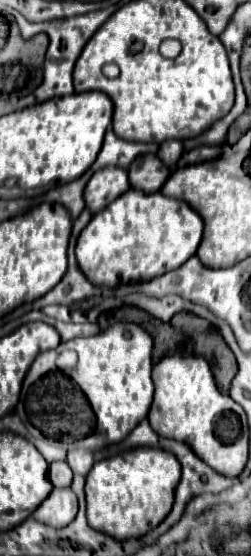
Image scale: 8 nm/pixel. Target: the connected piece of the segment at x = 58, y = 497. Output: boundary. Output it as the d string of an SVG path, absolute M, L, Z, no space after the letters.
M64 487L54 489L48 495L48 499L32 513L32 517L50 527L64 527L72 523L76 511L78 511L78 499L70 487Z

